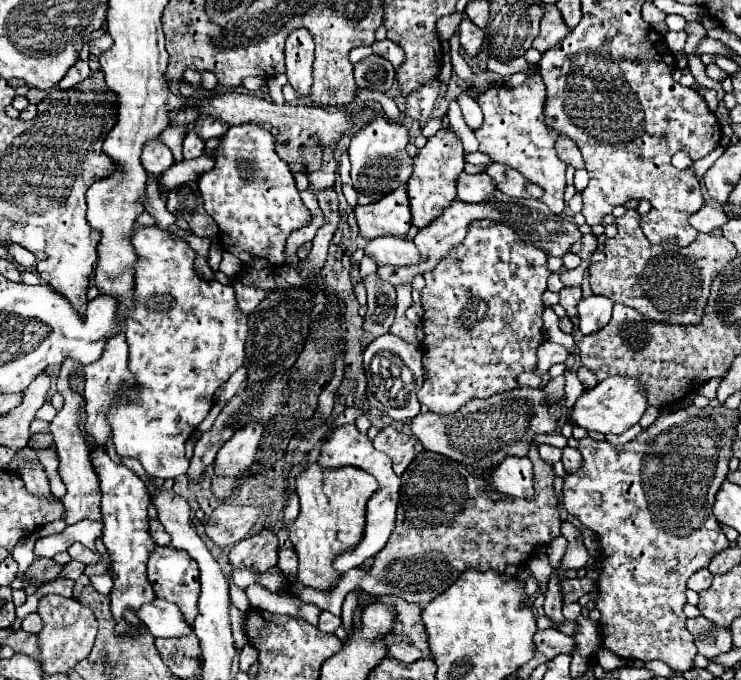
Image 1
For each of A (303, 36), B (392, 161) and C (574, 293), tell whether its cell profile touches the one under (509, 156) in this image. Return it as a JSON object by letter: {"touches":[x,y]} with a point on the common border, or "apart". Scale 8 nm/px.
{"A":"apart","B":"apart","C":"apart"}

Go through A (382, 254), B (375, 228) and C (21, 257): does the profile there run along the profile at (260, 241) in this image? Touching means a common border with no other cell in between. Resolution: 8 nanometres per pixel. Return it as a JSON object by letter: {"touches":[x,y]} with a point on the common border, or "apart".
{"A":"apart","B":"apart","C":"apart"}

